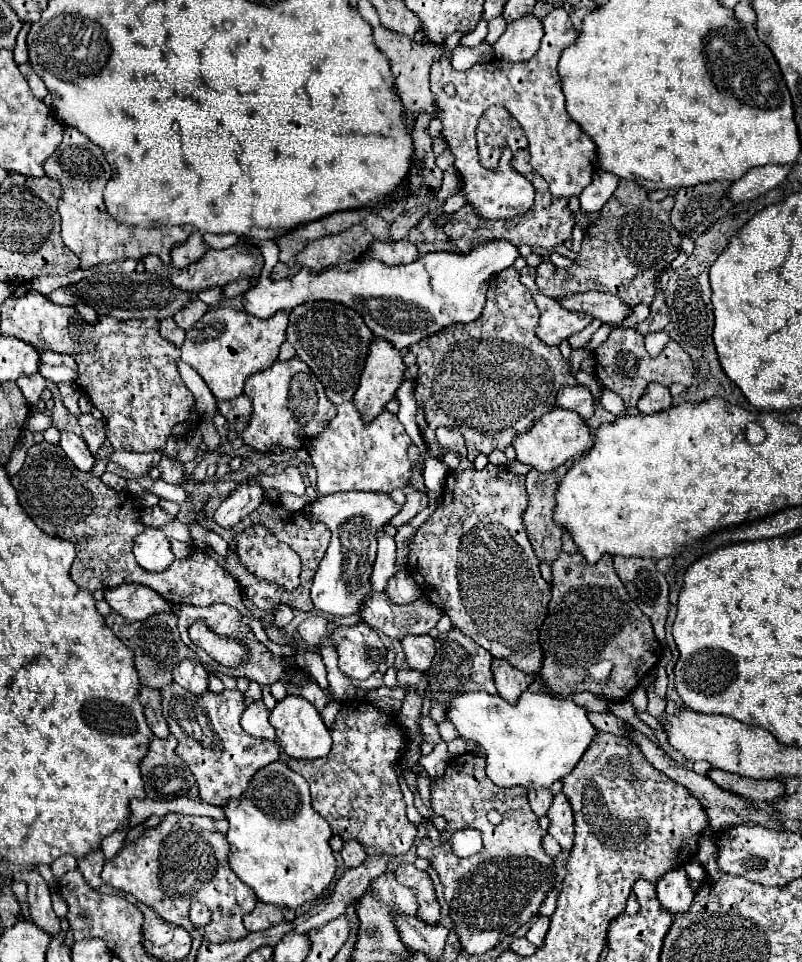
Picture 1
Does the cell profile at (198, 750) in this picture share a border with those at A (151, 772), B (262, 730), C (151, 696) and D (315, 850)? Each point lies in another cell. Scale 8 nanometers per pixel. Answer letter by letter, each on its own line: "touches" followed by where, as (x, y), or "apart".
A: touches (183, 759)
B: touches (249, 734)
C: touches (163, 714)
D: touches (249, 782)

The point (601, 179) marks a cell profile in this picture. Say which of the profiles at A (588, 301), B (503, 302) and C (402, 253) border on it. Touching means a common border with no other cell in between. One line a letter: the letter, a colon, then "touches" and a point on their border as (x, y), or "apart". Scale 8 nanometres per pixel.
A: apart
B: apart
C: apart

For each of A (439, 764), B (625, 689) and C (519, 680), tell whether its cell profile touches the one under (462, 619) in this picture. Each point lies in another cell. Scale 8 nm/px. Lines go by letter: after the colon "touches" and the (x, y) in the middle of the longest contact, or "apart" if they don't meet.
A: apart
B: touches (540, 627)
C: touches (513, 665)

